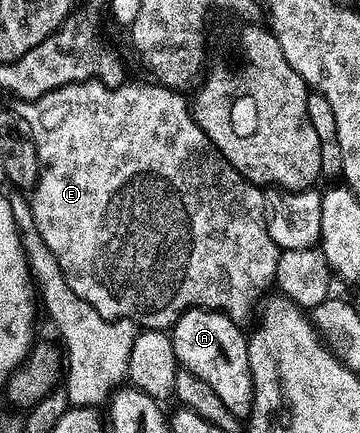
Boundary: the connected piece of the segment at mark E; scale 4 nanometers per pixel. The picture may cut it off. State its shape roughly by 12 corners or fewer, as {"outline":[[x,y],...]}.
{"outline":[[159,83],[19,102],[31,224],[107,321],[244,323],[265,190]]}

